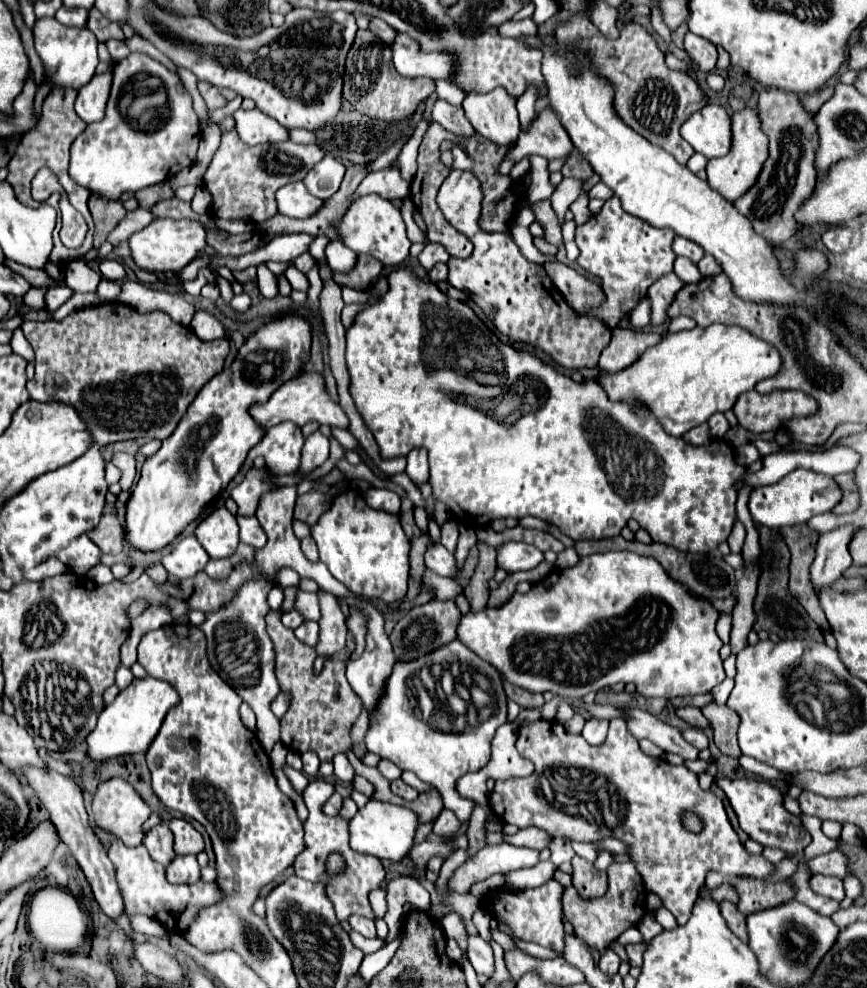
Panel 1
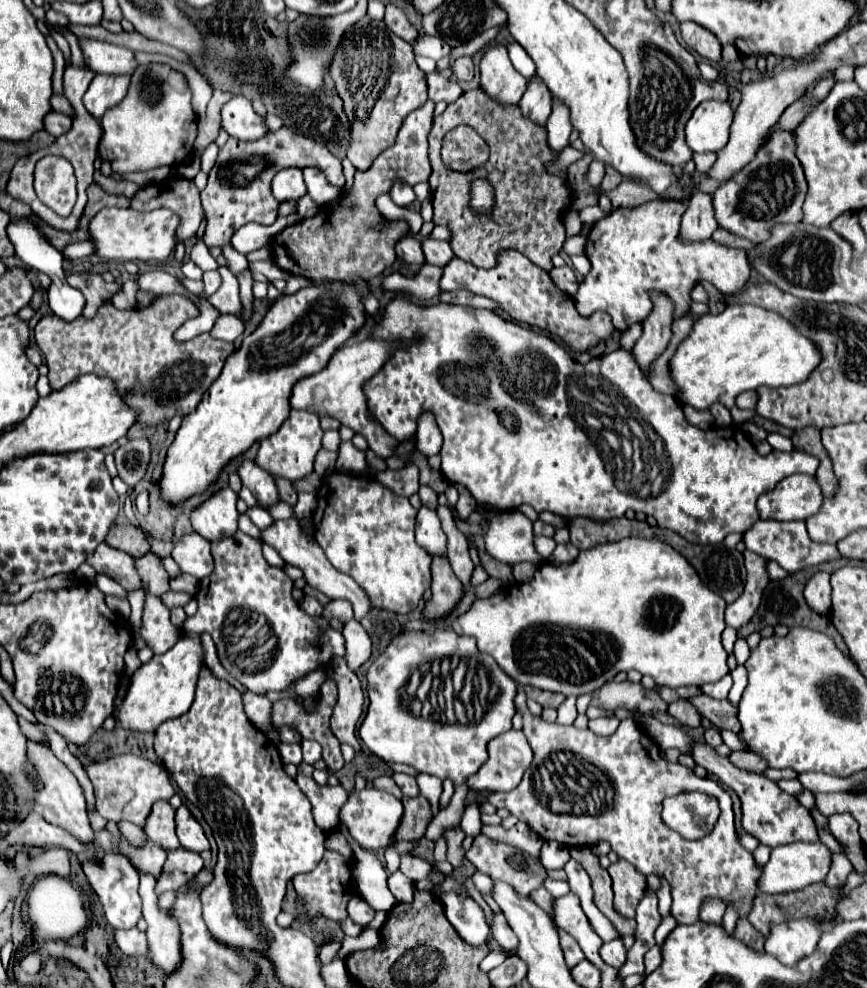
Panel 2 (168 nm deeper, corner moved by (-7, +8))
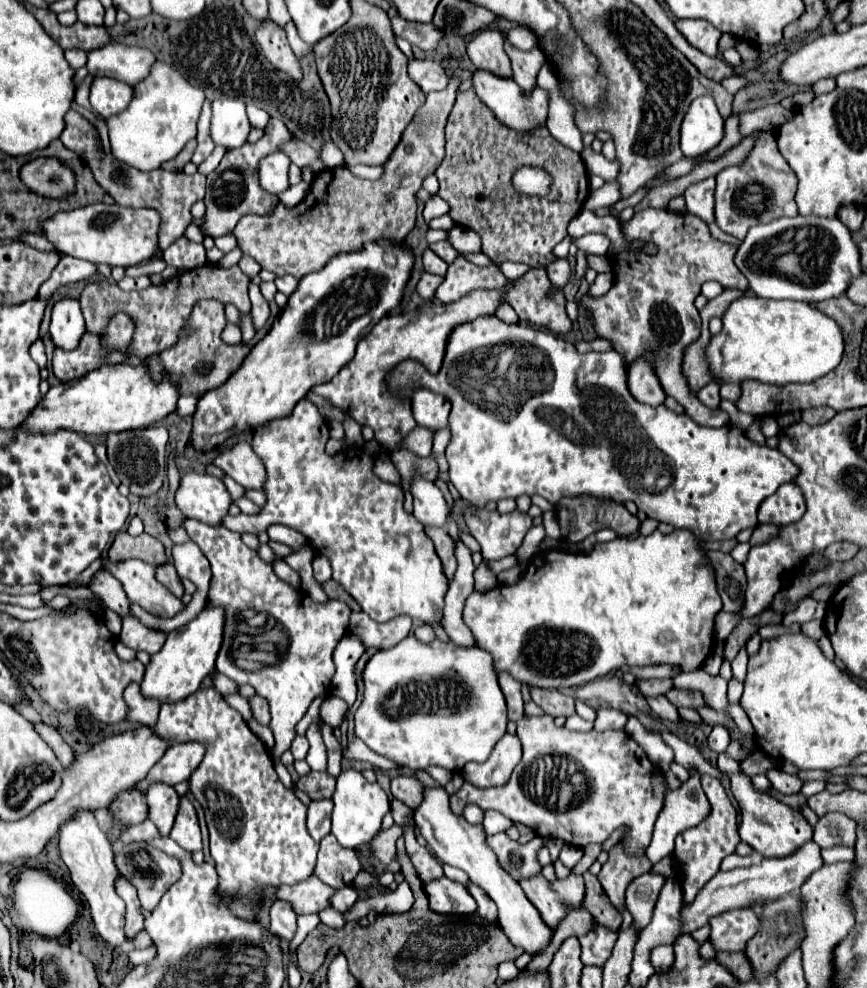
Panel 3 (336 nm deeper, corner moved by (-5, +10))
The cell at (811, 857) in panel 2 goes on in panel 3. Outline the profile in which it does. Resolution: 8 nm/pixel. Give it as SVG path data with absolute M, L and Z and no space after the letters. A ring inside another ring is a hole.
M811 840L805 846L801 846L797 852L793 852L787 858L765 858L761 864L739 868L731 872L717 872L715 878L711 878L703 890L697 894L697 898L681 908L681 930L679 934L691 934L693 930L707 926L713 916L719 916L733 908L745 908L753 902L769 902L785 896L791 890L801 888L801 884L811 876L811 872L819 870L823 866L821 848Z

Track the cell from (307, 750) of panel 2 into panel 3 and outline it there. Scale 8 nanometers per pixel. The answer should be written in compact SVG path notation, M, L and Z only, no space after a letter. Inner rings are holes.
M295 736L293 744L291 744L291 752L295 756L295 760L305 760L307 756L307 748L309 748L309 742L305 736Z

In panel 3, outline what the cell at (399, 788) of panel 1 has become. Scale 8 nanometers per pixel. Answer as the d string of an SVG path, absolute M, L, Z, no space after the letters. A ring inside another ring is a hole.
M399 774L391 780L391 794L395 800L401 800L409 808L415 808L415 804L419 804L419 780Z

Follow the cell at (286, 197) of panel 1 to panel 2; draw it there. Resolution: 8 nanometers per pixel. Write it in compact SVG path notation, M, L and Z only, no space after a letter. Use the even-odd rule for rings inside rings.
M285 168L285 170L277 172L271 186L273 186L273 196L279 202L285 202L285 200L291 202L291 200L297 200L307 194L303 174L299 168Z

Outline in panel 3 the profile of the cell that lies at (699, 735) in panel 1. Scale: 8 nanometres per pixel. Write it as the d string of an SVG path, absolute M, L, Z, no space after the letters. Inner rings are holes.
M713 726L713 732L709 734L709 748L715 752L725 752L729 746L729 732L723 726Z

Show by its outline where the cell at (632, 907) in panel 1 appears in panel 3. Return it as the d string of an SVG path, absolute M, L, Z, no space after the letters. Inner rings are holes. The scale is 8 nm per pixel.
M617 842L609 850L609 858L607 858L607 862L603 864L603 868L599 872L599 882L605 890L605 894L609 896L611 904L615 904L615 908L623 910L623 906L625 906L625 888L637 876L641 876L643 872L649 872L651 866L653 864L647 860L645 854L643 856L629 856L621 842Z

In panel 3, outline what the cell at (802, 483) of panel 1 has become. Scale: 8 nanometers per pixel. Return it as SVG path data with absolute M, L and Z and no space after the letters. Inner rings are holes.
M787 482L779 486L775 494L765 498L759 506L759 524L777 524L787 526L791 522L797 522L805 512L805 500L803 492L795 488L793 482Z

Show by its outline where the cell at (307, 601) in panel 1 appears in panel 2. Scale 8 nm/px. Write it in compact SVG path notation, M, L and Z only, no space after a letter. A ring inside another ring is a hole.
M331 600L327 606L323 606L323 614L321 614L325 620L331 620L331 618L337 618L339 622L349 622L353 618L353 610L349 606L349 602L345 600Z

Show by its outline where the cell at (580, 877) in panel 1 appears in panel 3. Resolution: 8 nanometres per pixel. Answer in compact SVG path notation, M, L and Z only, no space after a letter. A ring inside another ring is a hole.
M591 872L583 874L585 878L585 900L583 900L583 908L593 916L593 920L597 924L603 924L611 930L619 930L621 928L621 912L609 902L607 894L603 892L597 876L593 876Z

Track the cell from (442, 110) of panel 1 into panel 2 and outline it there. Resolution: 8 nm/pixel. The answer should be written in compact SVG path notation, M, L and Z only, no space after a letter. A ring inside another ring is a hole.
M427 74L427 86L429 86L429 98L433 102L455 102L461 94L463 94L463 88L459 86L457 80L453 78L445 78L441 74Z

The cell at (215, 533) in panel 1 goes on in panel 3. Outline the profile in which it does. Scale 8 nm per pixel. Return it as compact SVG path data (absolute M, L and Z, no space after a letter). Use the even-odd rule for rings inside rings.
M189 472L181 478L175 502L187 518L197 518L205 524L217 526L233 500L219 478L211 474Z

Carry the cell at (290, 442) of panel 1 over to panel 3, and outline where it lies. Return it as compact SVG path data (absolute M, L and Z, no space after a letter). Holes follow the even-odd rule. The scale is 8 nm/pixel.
M305 398L297 402L295 410L289 416L259 426L253 432L251 448L263 460L267 472L267 480L263 484L267 504L261 508L259 516L229 516L223 518L223 526L239 534L259 534L271 524L295 528L303 536L307 536L307 540L319 554L325 554L329 558L333 566L333 580L337 580L375 622L389 622L405 614L429 626L443 626L443 606L449 582L445 578L443 564L431 544L431 538L423 530L423 524L403 510L403 490L383 482L373 474L375 456L365 448L349 448L345 454L329 456L325 452L327 440L327 422L321 418L317 406Z

